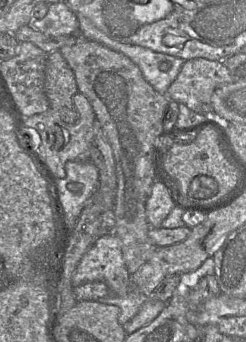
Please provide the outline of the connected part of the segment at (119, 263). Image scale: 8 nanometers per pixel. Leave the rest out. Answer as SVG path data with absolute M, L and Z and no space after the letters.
M106 234L99 237L84 254L72 277L73 287L94 281L103 282L110 289L110 294L99 299L99 302L120 308L119 322L121 325L130 321L148 300L148 296L135 291L134 285L130 282L130 273L123 257L121 240L116 234Z

